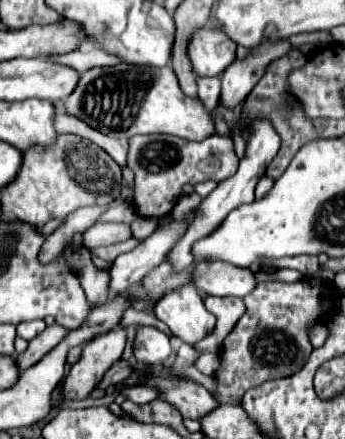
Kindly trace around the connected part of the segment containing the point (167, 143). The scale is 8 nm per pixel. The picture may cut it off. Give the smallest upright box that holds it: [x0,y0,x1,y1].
[128,135,238,217]

